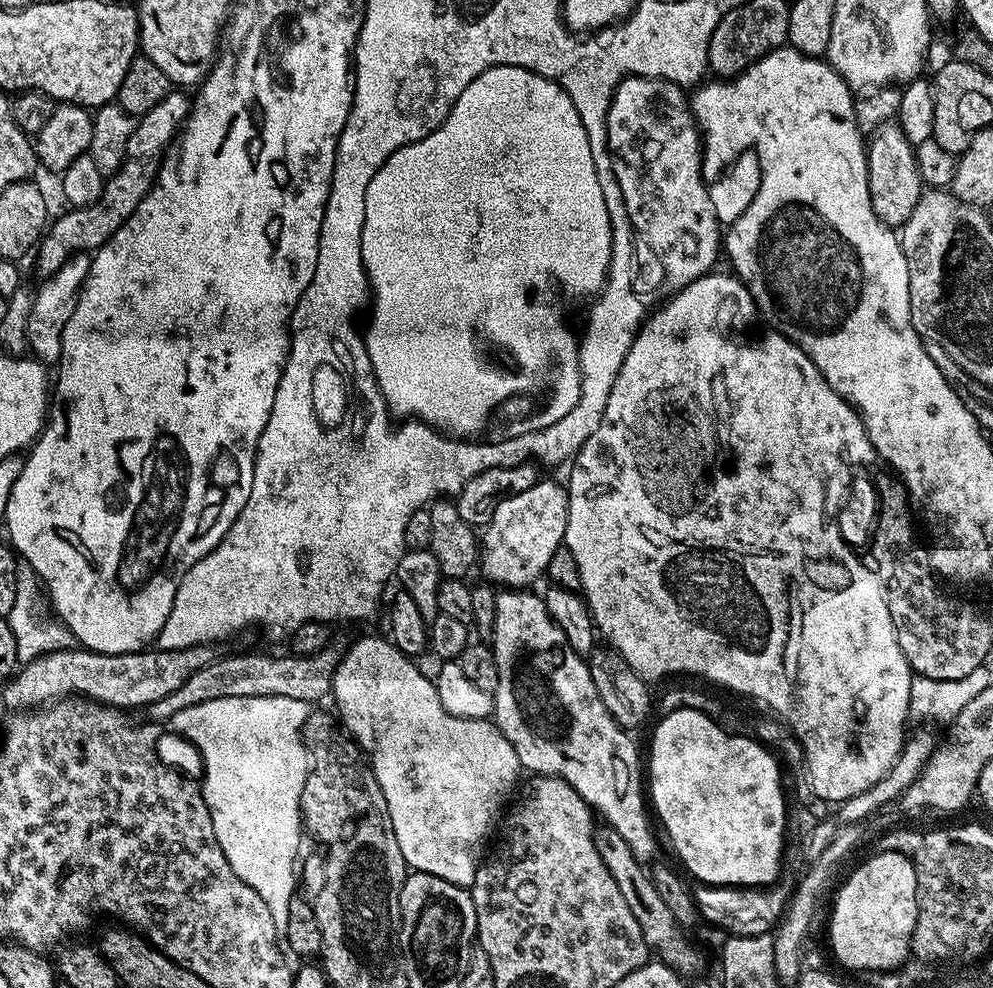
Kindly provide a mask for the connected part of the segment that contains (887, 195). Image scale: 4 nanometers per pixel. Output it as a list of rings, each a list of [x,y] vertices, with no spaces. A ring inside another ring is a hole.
[[[895,119],[880,125],[866,144],[868,154],[868,185],[870,200],[878,218],[889,228],[896,230],[914,214],[922,195],[922,181],[918,172],[916,149],[902,134],[902,126]]]

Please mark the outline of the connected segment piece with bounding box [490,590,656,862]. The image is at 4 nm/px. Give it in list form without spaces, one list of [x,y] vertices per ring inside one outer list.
[[[500,590],[496,593],[496,613],[494,614],[494,630],[490,637],[490,647],[494,658],[498,662],[498,686],[492,698],[492,716],[497,728],[502,730],[504,737],[508,739],[510,744],[514,746],[514,754],[518,754],[518,762],[521,769],[532,771],[536,776],[557,776],[562,778],[570,786],[574,786],[574,790],[580,795],[589,808],[597,817],[600,816],[607,827],[612,828],[618,834],[622,834],[622,838],[626,838],[626,846],[630,846],[630,850],[641,862],[648,862],[653,859],[652,855],[656,852],[656,840],[652,837],[652,828],[648,825],[648,812],[646,800],[640,797],[640,772],[642,776],[642,760],[640,764],[640,756],[636,753],[636,744],[631,740],[629,733],[621,728],[618,722],[614,722],[614,718],[610,714],[610,710],[606,710],[606,706],[602,706],[602,698],[598,698],[598,690],[594,690],[594,678],[590,678],[590,670],[588,669],[588,661],[585,657],[571,648],[566,642],[566,634],[562,634],[562,630],[558,630],[558,626],[554,622],[554,618],[550,618],[550,614],[546,610],[543,599],[539,595],[536,596],[532,590]]]

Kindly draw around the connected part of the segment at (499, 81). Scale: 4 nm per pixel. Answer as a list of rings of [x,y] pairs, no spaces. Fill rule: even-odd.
[[[494,66],[488,68],[462,94],[458,94],[458,102],[450,110],[450,114],[426,138],[415,140],[398,149],[370,178],[370,186],[366,186],[364,199],[364,221],[362,222],[362,262],[368,275],[370,285],[370,312],[372,321],[367,324],[363,333],[364,345],[370,354],[370,366],[376,375],[378,386],[382,390],[384,400],[388,404],[389,413],[396,418],[415,418],[433,428],[457,438],[476,438],[488,424],[492,411],[499,404],[504,404],[519,388],[528,388],[532,384],[532,376],[528,372],[511,372],[500,369],[498,365],[484,360],[480,353],[480,340],[476,335],[480,327],[496,328],[500,336],[516,336],[520,339],[520,356],[528,364],[537,364],[540,372],[548,376],[552,389],[548,392],[548,405],[541,412],[533,414],[518,426],[520,432],[537,432],[543,428],[554,426],[561,418],[566,418],[574,406],[578,406],[580,397],[580,340],[564,325],[564,320],[548,305],[547,288],[557,284],[576,296],[588,296],[599,293],[608,279],[608,267],[612,261],[612,223],[606,210],[606,198],[602,194],[602,186],[598,182],[598,170],[594,170],[594,154],[590,154],[590,138],[586,138],[586,126],[582,126],[582,118],[578,110],[574,110],[574,102],[562,86],[552,80],[542,78],[525,68],[518,66]]]

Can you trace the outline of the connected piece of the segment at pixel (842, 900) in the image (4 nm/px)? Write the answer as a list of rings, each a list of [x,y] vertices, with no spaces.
[[[878,853],[869,855],[869,860],[845,882],[841,883],[838,888],[840,897],[836,900],[836,905],[832,908],[832,952],[845,964],[848,968],[860,968],[859,970],[873,970],[876,972],[891,972],[899,969],[905,961],[909,959],[910,949],[913,947],[913,919],[914,919],[914,883],[913,883],[913,867],[906,862],[904,856],[900,854]]]

